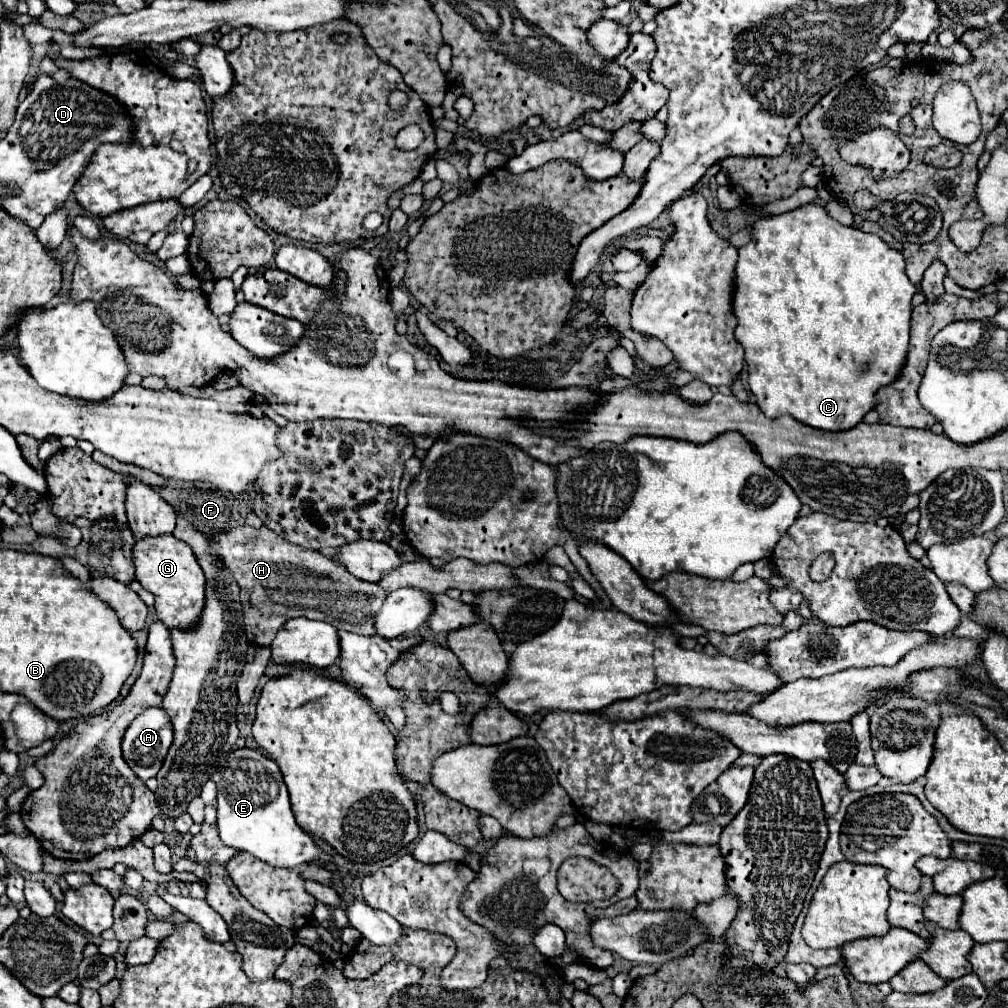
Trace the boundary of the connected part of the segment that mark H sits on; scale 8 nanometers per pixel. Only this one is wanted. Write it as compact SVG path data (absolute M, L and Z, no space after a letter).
M238 526L228 532L220 532L212 538L210 546L212 546L212 554L222 560L224 568L232 572L234 582L240 586L244 632L250 644L270 646L270 642L276 638L276 632L296 616L322 620L336 626L338 630L348 630L362 636L374 634L374 614L382 608L382 602L386 600L386 592L374 582L362 582L352 574L346 574L346 570L342 570L342 566L334 566L330 558L314 550L294 546L284 538L278 538L278 534L268 530L266 526L258 530L252 526Z

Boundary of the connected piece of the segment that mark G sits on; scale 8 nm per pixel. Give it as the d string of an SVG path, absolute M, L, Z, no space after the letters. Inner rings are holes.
M164 534L162 538L146 538L146 542L134 544L134 564L136 580L144 590L154 594L154 610L158 620L164 622L164 626L170 630L196 628L204 610L206 578L192 548L172 534Z

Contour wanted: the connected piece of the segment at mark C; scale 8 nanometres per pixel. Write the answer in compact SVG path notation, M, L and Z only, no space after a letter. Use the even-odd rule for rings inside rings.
M808 204L800 206L792 212L762 218L752 226L752 240L738 250L738 264L736 264L736 294L734 294L734 314L738 320L734 336L744 346L746 366L748 366L748 384L752 394L756 396L756 404L762 408L766 416L782 416L790 414L798 422L818 428L818 430L850 430L862 422L862 418L876 408L876 392L882 386L892 384L906 364L908 356L908 340L910 340L910 314L912 314L912 296L916 294L916 286L908 280L904 272L904 256L896 250L890 250L886 242L882 242L876 234L864 234L854 230L852 226L842 226L834 218L828 216L824 206Z

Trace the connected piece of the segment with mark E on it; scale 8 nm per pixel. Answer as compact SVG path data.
M232 750L224 764L212 774L212 780L218 790L216 824L224 844L244 850L270 866L298 866L322 858L314 840L294 820L278 764L260 750Z

